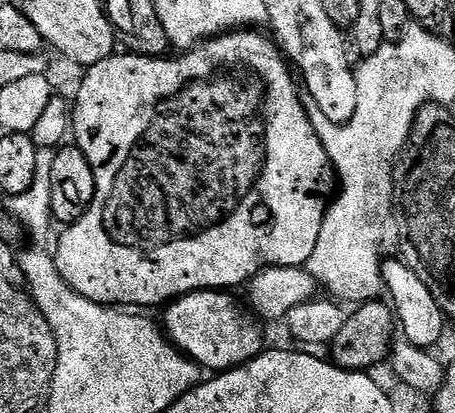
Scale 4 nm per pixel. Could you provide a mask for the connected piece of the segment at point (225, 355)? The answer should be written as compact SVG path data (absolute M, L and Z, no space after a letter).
M195 290L192 294L182 294L162 311L161 326L167 337L192 362L198 362L204 371L211 370L207 372L222 372L233 366L242 366L265 349L256 315L250 309L242 310L231 294L234 293Z

